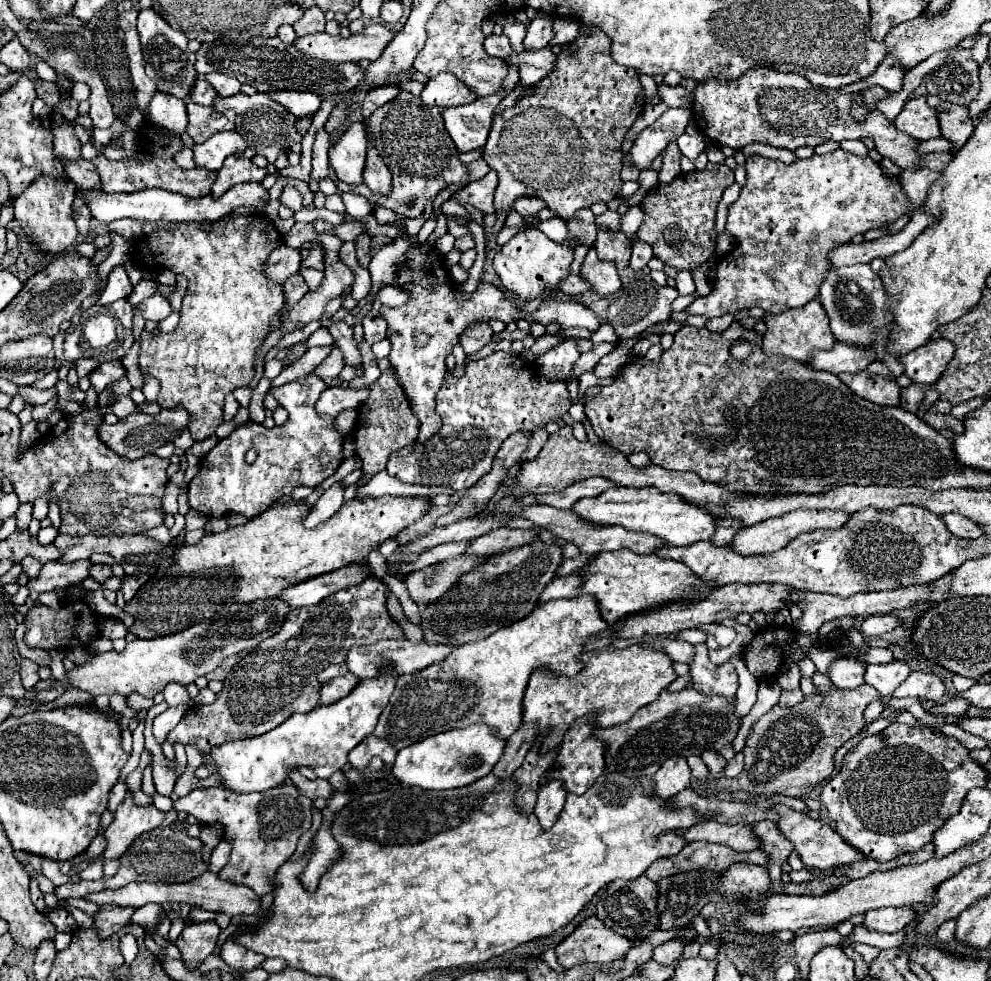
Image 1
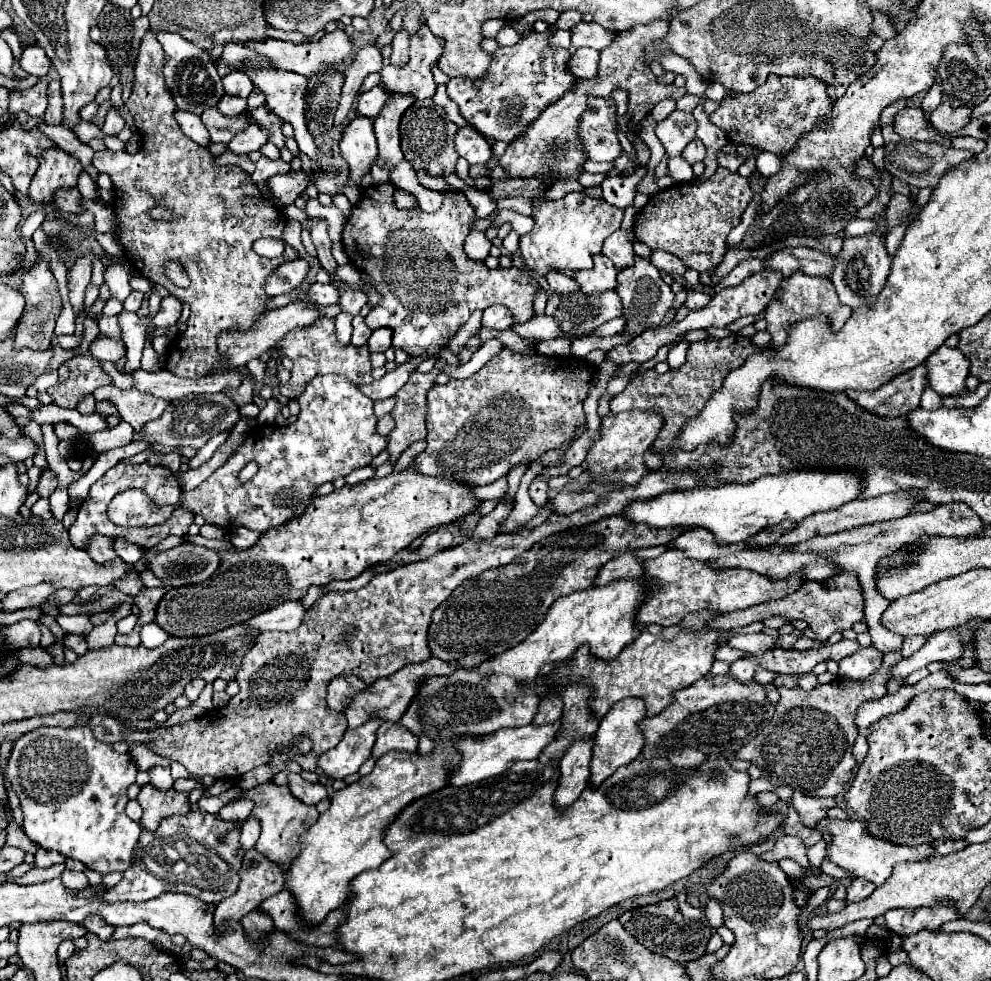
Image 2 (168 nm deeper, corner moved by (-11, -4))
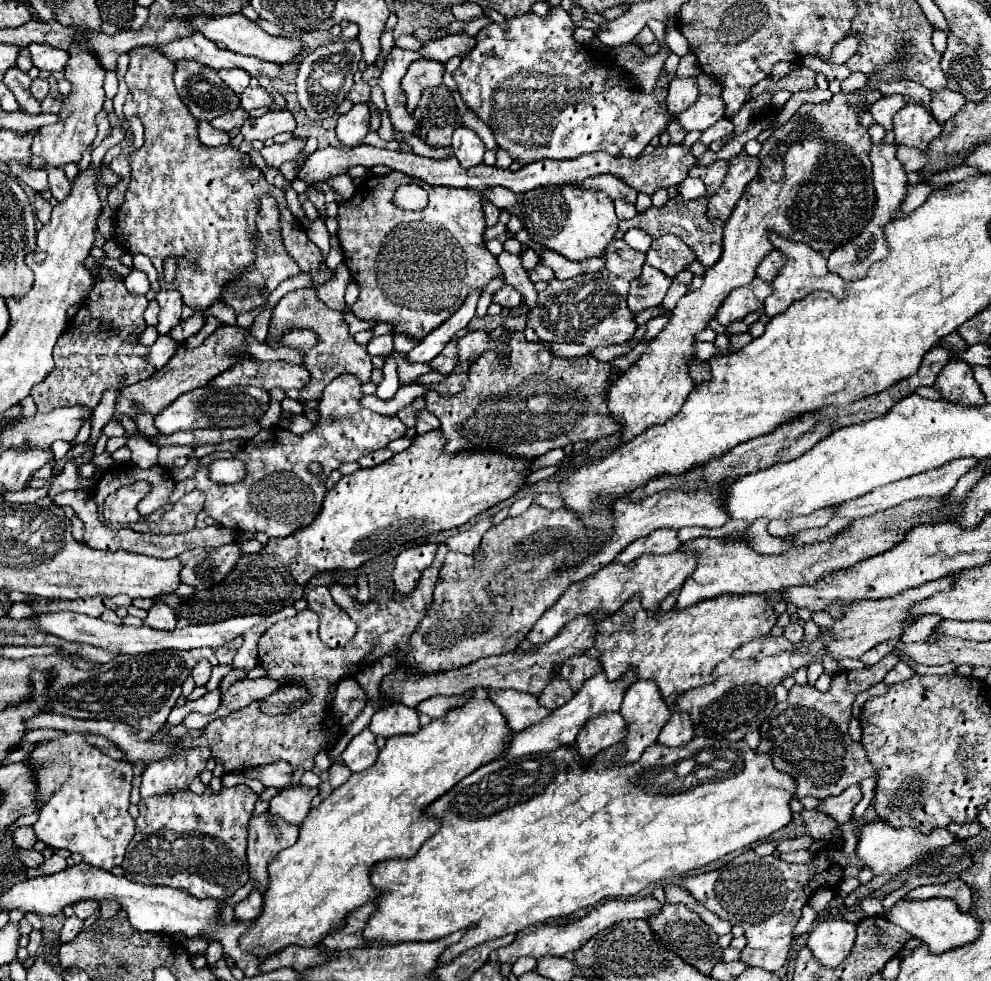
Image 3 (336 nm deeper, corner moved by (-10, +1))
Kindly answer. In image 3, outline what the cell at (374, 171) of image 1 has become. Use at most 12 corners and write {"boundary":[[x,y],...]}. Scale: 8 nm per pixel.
{"boundary":[[437,60],[411,62],[401,88],[407,110],[419,102],[419,92],[439,86],[445,68]]}

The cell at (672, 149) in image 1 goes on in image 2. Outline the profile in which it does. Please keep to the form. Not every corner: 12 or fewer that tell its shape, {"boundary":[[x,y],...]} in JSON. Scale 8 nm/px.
{"boundary":[[692,139],[684,149],[684,157],[690,165],[704,159],[704,143]]}

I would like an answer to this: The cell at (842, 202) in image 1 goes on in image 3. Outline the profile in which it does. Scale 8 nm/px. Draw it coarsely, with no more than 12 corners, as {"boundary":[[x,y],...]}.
{"boundary":[[753,280],[735,288],[717,312],[729,326],[761,310],[771,284]]}

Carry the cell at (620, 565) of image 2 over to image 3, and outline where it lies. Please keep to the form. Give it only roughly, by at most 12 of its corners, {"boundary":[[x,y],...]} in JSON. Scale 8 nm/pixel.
{"boundary":[[659,528],[631,542],[615,560],[629,564],[639,554],[667,554],[681,542],[677,532]]}

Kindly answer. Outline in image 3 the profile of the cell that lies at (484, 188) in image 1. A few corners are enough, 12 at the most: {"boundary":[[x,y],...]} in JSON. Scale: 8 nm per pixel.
{"boundary":[[595,176],[581,186],[605,190],[613,200],[635,204],[633,192],[615,176]]}

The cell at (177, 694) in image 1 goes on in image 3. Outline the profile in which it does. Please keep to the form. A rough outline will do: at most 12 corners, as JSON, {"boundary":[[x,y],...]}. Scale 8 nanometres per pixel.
{"boundary":[[205,658],[193,668],[193,678],[197,686],[205,686],[209,682],[211,662]]}

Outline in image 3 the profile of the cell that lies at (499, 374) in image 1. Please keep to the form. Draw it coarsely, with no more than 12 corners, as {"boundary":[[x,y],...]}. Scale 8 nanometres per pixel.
{"boundary":[[513,332],[423,396],[445,452],[531,460],[621,430],[619,368]]}

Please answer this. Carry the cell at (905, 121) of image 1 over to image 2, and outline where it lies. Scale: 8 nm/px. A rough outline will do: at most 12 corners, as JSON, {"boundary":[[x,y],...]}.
{"boundary":[[922,107],[898,111],[896,133],[950,145],[924,117]]}

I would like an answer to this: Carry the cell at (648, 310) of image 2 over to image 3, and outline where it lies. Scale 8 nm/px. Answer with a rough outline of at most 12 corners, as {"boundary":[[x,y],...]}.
{"boundary":[[645,264],[631,282],[631,312],[659,306],[671,286],[661,270]]}

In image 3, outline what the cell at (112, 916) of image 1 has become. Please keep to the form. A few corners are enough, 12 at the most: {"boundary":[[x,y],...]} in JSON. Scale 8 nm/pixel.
{"boundary":[[81,900],[63,908],[65,916],[89,918],[99,910],[97,900]]}

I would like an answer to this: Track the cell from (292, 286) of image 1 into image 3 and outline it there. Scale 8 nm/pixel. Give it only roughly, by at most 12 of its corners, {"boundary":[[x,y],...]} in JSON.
{"boundary":[[345,264],[335,280],[317,288],[317,296],[333,310],[345,312],[345,288],[351,274]]}

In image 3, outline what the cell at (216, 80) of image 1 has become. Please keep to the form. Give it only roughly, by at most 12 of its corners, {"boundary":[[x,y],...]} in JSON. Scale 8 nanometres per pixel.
{"boundary":[[239,68],[219,70],[221,78],[233,92],[241,92],[249,86],[247,72]]}

